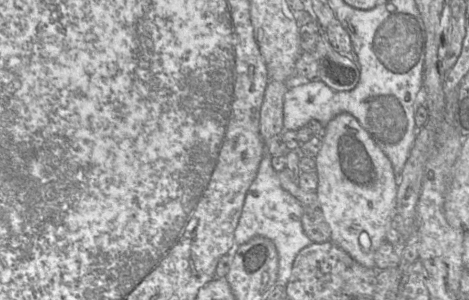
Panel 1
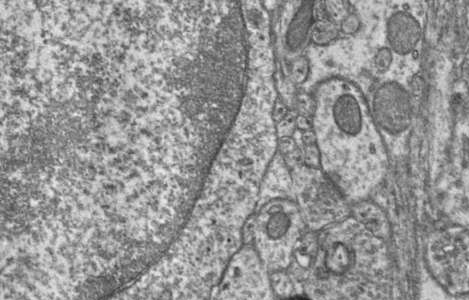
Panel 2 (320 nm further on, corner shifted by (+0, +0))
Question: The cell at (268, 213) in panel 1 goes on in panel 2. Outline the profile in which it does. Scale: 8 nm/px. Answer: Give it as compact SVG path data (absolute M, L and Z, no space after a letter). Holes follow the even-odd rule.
M277 150L260 183L254 214L258 214L261 208L273 199L287 199L296 202L290 170L284 162L284 155Z

